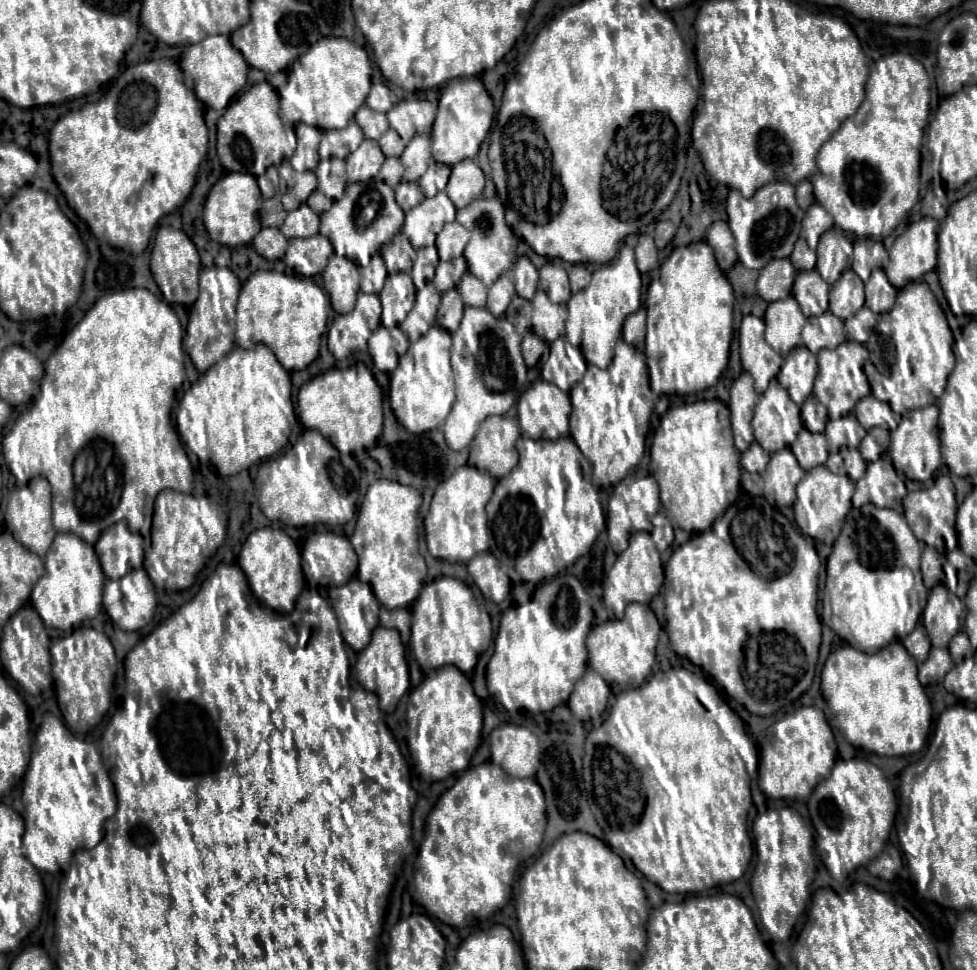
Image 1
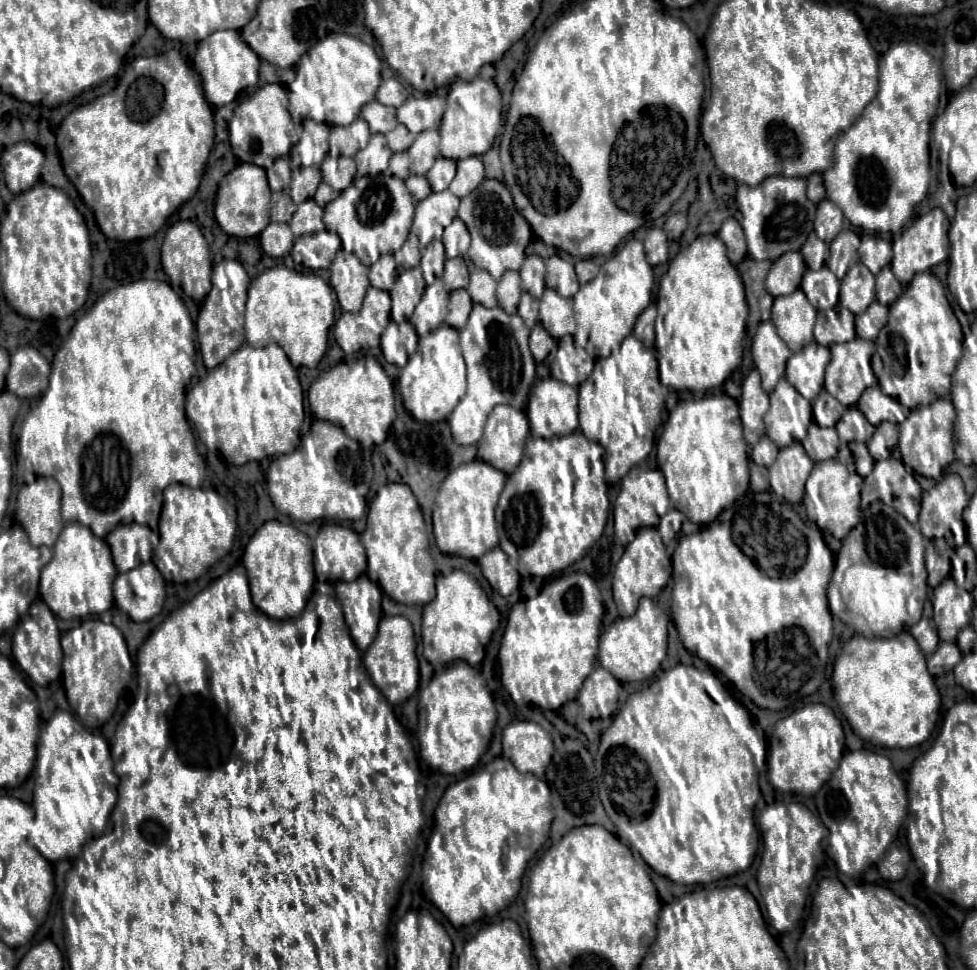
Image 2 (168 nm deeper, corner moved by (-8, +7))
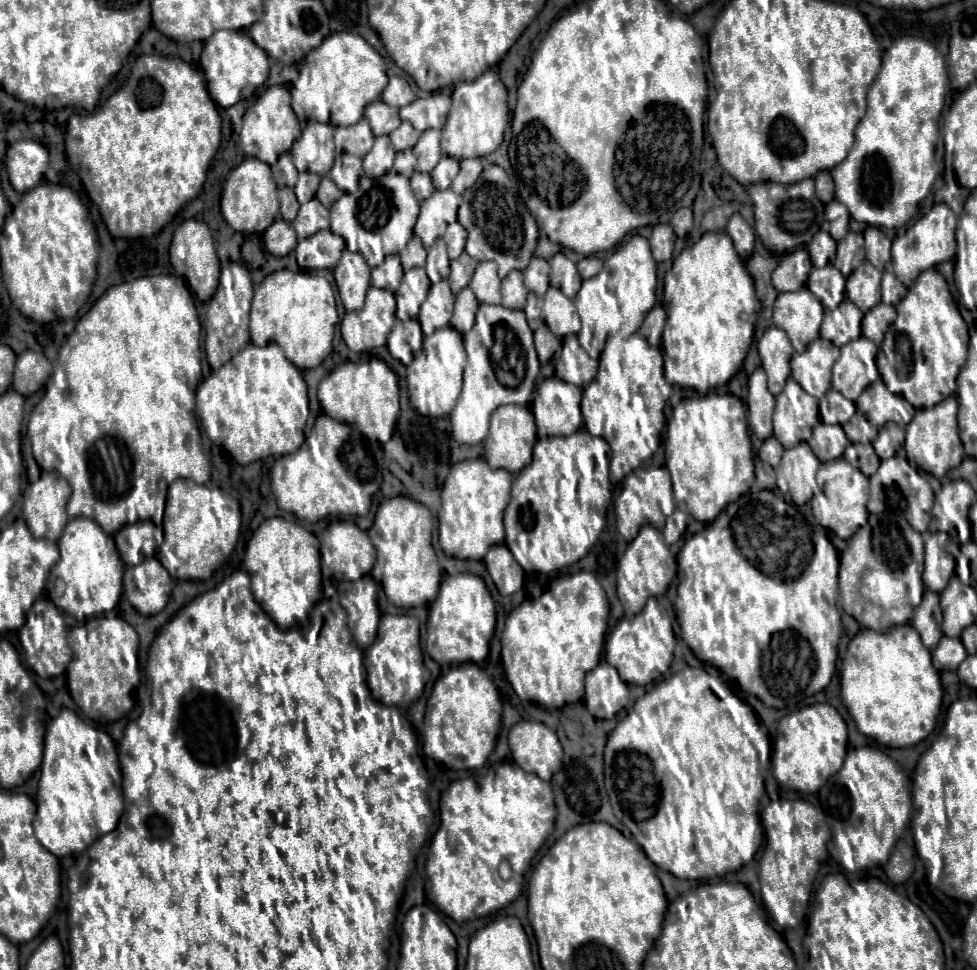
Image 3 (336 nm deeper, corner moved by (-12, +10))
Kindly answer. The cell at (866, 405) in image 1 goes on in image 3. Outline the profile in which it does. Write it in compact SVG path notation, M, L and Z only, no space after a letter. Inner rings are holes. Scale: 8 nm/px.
M883 380L867 386L857 400L857 410L867 416L867 420L875 426L883 426L887 422L897 422L899 426L907 426L913 418L905 408L905 400L897 394L891 394Z

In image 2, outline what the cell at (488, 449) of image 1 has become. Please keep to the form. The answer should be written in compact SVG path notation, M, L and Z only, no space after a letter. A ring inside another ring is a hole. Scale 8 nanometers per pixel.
M499 405L487 419L477 457L509 475L523 457L527 435L527 415L511 405Z

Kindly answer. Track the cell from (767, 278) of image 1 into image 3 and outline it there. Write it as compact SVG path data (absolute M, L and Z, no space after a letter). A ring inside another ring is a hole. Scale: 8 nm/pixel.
M797 248L795 252L785 254L779 260L779 264L771 276L775 290L777 292L791 292L791 290L803 288L811 268L813 266L811 266L811 260L809 260L805 248Z

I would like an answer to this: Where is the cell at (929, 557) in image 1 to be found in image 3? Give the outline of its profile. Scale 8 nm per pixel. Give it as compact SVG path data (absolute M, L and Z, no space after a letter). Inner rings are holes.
M931 534L925 542L925 572L923 582L929 590L941 592L949 578L955 574L955 558L949 554L937 540L937 534Z

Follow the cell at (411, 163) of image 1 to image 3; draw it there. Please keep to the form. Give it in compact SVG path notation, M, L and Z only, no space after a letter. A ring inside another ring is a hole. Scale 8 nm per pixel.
M427 130L421 134L419 142L413 146L419 172L431 172L439 162L441 158L439 142L441 142L441 130Z

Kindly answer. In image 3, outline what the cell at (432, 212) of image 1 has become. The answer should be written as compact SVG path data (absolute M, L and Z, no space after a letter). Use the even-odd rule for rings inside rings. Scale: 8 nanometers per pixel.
M435 190L427 200L421 202L415 234L423 240L425 248L431 248L431 244L443 236L447 224L457 220L457 208L461 202L461 196L453 190Z

